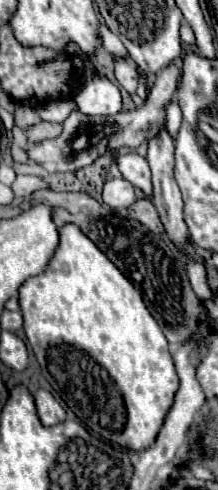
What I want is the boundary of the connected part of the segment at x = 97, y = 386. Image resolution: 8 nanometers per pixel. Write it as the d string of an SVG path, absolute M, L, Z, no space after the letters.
M65 224L59 228L59 248L55 250L55 256L49 260L45 272L41 276L27 278L19 286L19 306L23 312L23 330L25 330L27 340L35 352L35 358L41 366L41 374L47 378L51 388L61 396L61 400L67 404L67 408L71 408L75 412L75 416L79 420L83 420L83 424L99 438L105 438L105 440L119 444L119 446L125 446L129 450L149 448L155 442L155 436L163 424L163 418L173 404L173 396L179 388L179 378L177 378L173 358L171 358L169 348L167 348L167 338L163 336L155 318L149 314L147 306L143 304L139 290L123 276L123 272L119 272L119 268L115 268L115 264L111 264L111 260L107 260L107 256L103 256L103 252L99 252L97 244L93 240L89 240L87 236L83 236L83 232L79 232L79 228L75 228L75 224Z

